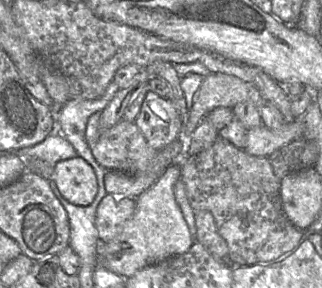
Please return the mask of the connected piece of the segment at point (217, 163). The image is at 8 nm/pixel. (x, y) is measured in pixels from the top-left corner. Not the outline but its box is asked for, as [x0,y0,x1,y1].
[180,136,305,266]

